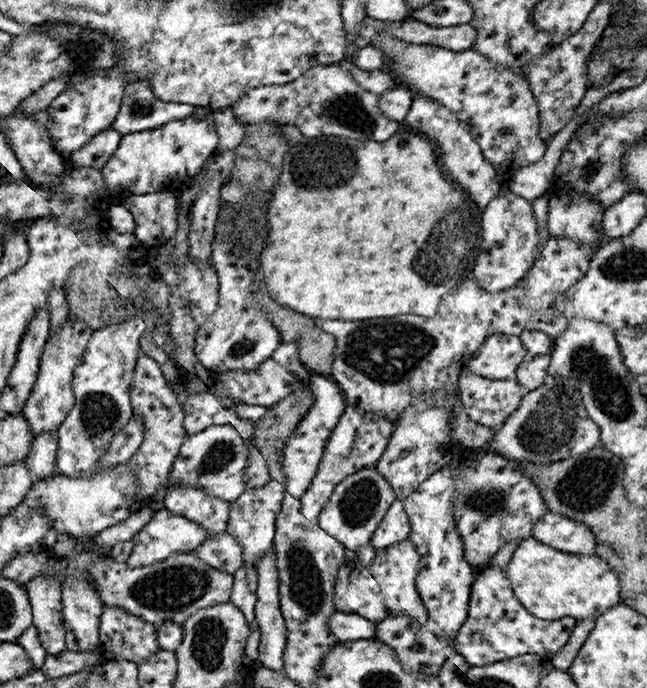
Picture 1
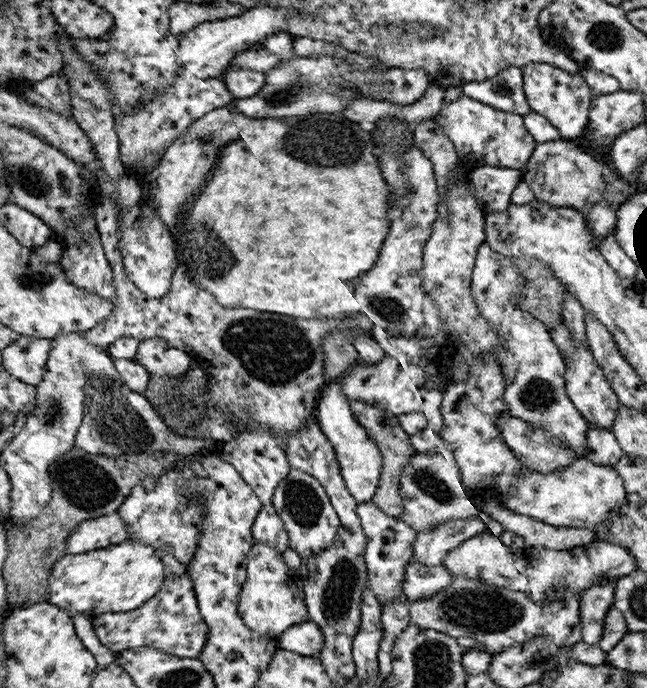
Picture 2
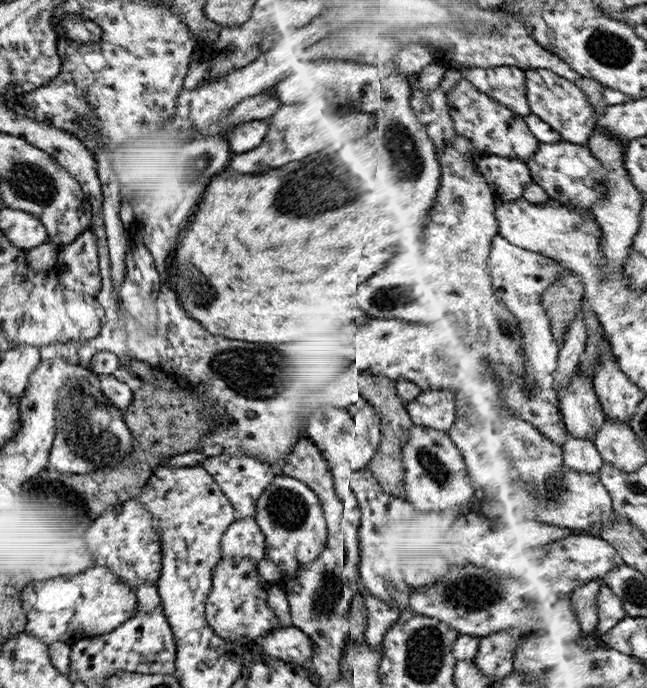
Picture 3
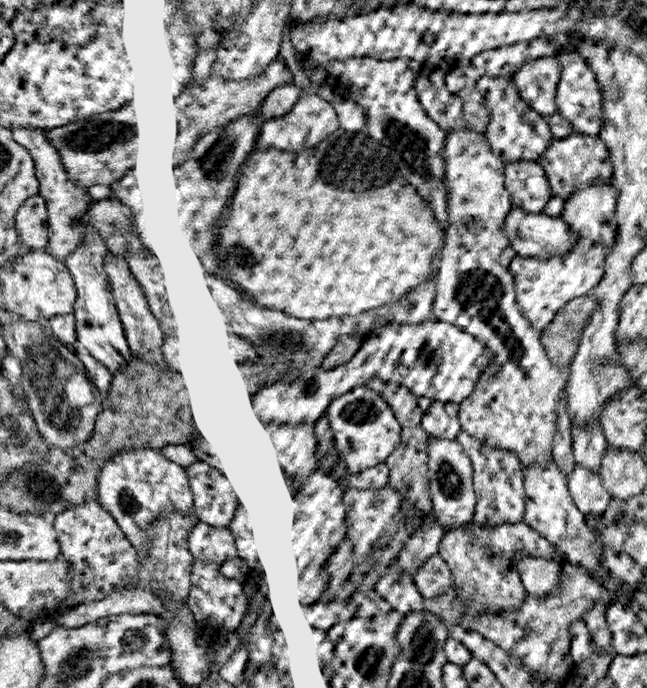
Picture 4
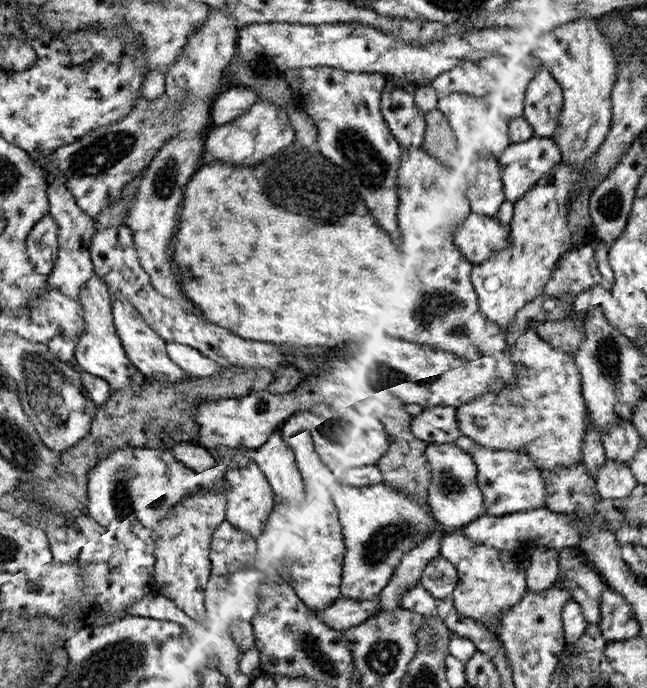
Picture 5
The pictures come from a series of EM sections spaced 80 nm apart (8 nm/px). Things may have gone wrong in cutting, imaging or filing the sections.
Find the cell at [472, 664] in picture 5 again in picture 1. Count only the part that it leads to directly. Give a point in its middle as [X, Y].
[125, 638]

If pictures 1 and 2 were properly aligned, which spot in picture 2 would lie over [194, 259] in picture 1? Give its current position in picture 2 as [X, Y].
[453, 232]

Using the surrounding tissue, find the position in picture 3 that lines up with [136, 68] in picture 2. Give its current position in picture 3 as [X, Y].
[137, 83]

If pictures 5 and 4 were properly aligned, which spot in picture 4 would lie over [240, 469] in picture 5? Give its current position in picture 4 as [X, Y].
[201, 479]

